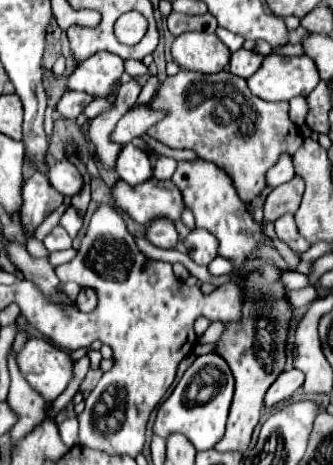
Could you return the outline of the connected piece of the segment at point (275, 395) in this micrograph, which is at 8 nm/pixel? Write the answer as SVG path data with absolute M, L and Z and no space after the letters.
M294 368L284 370L280 374L280 378L274 380L274 384L268 388L266 398L264 398L264 406L270 408L282 400L288 400L302 386L302 382L304 382L304 374L300 370L294 370Z

